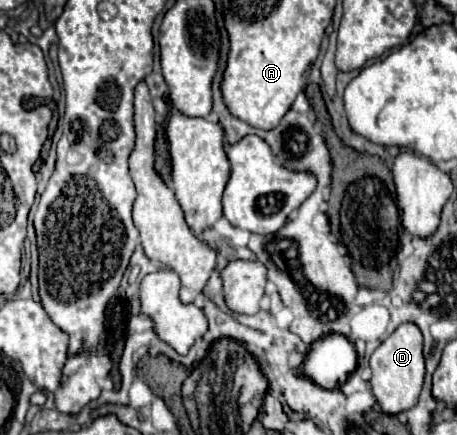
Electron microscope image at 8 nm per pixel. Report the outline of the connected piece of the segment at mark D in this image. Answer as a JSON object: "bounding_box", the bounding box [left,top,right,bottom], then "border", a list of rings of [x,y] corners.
{"bounding_box":[369,322,425,414],"border":[[[413,322],[401,324],[387,340],[383,340],[379,348],[371,354],[369,364],[373,368],[369,384],[383,412],[399,414],[417,404],[417,396],[421,392],[425,376],[425,358],[423,358],[423,334]]]}

